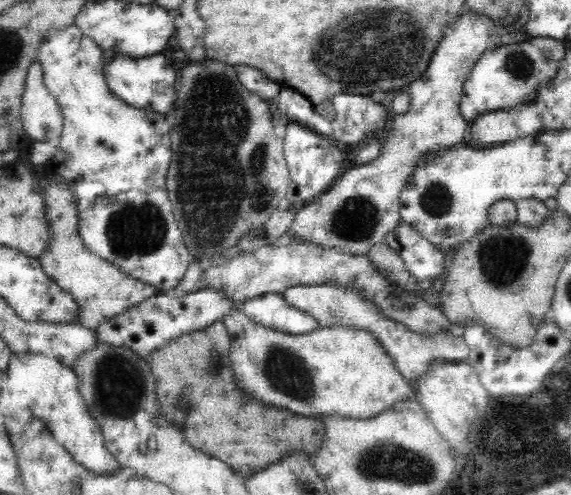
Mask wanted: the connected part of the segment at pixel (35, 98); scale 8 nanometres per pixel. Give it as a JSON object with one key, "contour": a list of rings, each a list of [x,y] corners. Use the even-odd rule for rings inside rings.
{"contour":[[[37,60],[28,67],[21,98],[21,121],[30,139],[56,143],[62,134],[63,116],[44,84],[42,73]]]}

